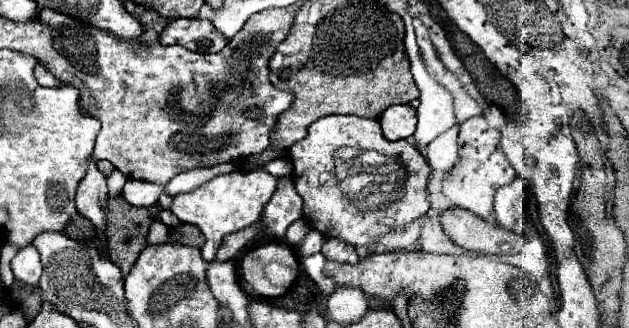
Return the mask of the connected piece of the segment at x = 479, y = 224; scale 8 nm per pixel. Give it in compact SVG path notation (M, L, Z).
M461 208L445 210L441 224L453 242L481 254L517 254L529 238L529 234L509 232L499 224L485 222L481 216Z

